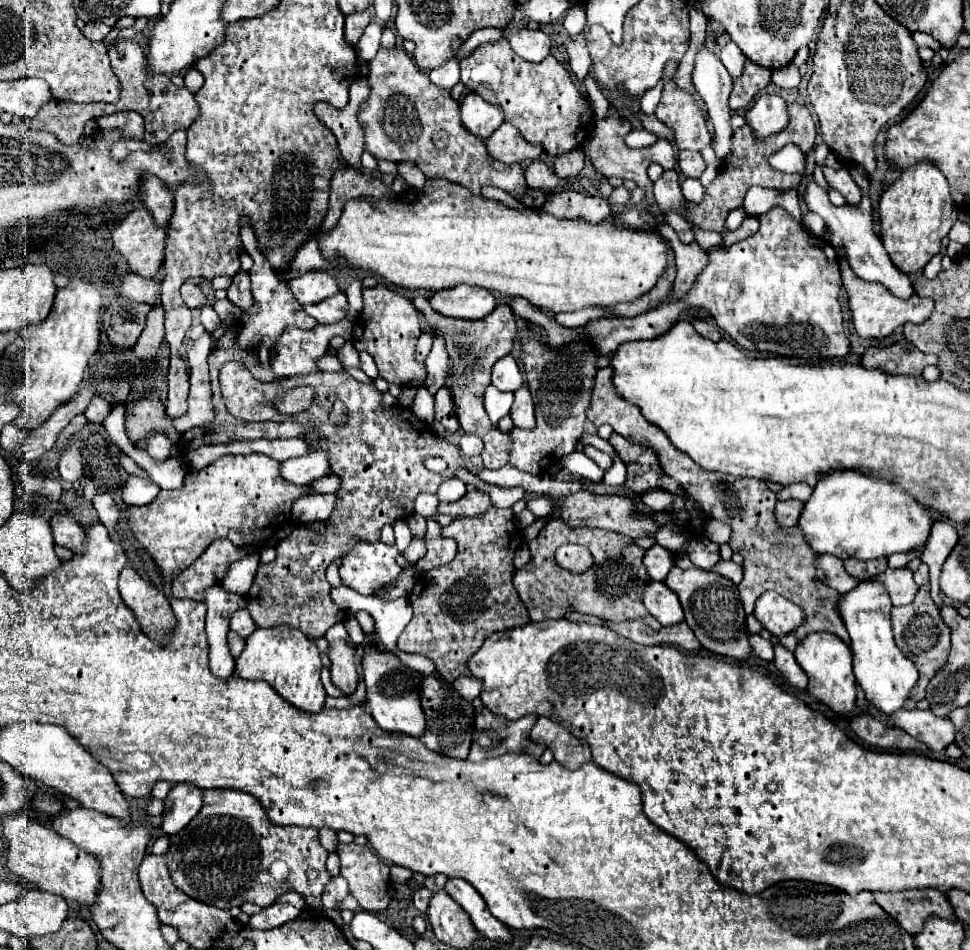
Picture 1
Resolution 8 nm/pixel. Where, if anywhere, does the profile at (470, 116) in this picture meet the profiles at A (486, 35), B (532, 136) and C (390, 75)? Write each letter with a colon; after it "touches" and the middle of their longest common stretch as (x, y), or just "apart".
A: apart
B: touches (490, 103)
C: touches (465, 127)

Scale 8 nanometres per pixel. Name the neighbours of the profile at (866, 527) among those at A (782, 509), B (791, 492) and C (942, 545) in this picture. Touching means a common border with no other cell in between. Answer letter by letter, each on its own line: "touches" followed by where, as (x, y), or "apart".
A: touches (799, 513)
B: touches (810, 496)
C: touches (928, 536)

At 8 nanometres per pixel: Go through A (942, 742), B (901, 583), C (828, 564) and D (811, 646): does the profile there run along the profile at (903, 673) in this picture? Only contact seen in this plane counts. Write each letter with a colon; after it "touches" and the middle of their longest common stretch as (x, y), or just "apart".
A: touches (895, 711)
B: touches (885, 588)
C: touches (850, 590)
D: touches (852, 666)

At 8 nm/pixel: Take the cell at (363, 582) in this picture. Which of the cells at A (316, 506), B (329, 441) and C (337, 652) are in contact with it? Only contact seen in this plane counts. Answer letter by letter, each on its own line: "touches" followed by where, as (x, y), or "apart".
A: apart
B: touches (357, 540)
C: apart

